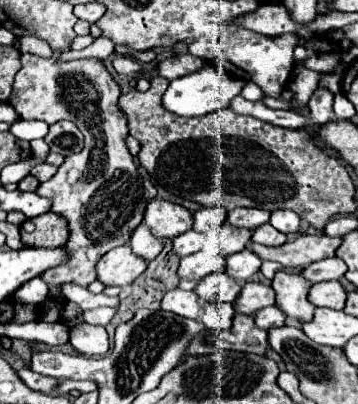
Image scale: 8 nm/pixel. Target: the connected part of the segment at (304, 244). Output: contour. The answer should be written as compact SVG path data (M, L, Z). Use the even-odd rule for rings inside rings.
M300 234L296 240L286 242L284 246L276 246L276 248L250 242L248 250L252 250L260 260L276 260L282 266L308 266L316 260L334 256L340 242L342 238Z

